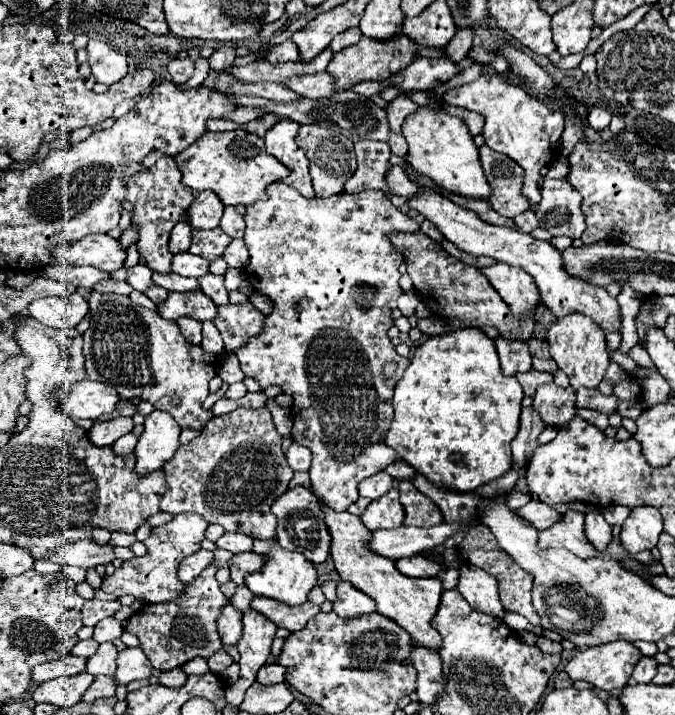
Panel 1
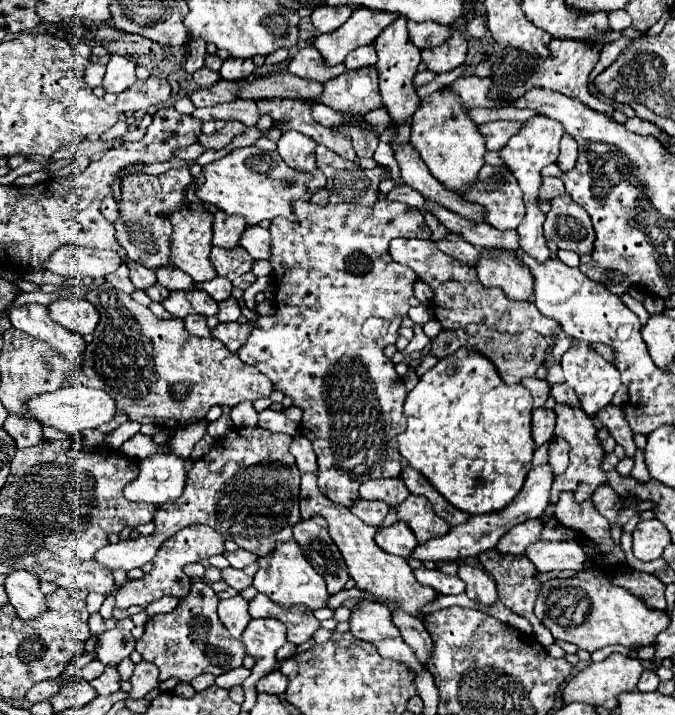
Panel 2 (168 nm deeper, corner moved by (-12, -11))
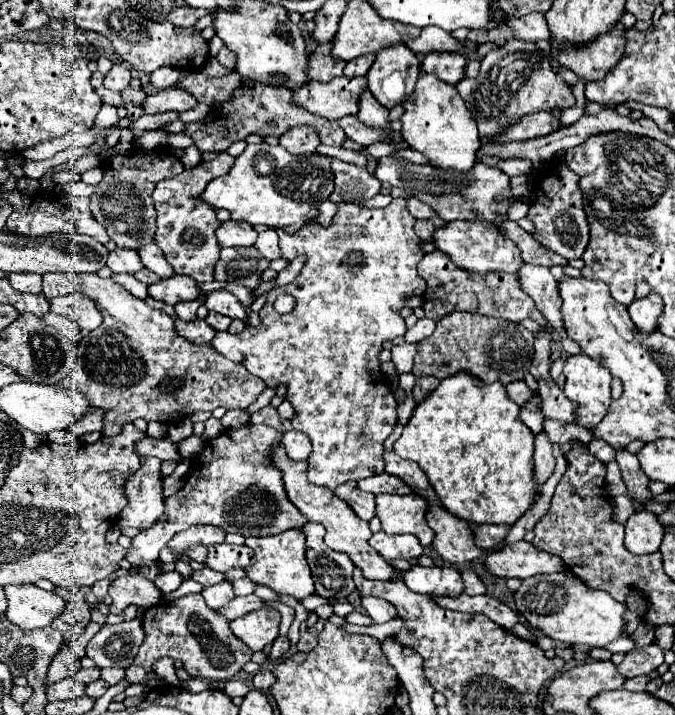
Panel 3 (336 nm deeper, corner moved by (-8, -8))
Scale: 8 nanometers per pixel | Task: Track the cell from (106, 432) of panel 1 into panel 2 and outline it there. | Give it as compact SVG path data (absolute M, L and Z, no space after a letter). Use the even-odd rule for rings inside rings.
M142 433L134 435L132 439L128 439L128 441L120 447L120 451L122 451L124 455L128 455L130 459L136 459L136 461L146 459L148 455L154 455L154 453L166 453L166 449L162 449L160 445L156 445L156 443L152 441L152 437L142 435Z

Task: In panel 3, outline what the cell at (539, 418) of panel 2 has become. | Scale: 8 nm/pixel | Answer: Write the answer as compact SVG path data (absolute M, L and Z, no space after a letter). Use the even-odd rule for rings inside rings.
M534 394L532 400L528 400L528 404L522 406L520 420L522 420L534 434L540 434L540 432L542 432L544 416L542 416L542 404L540 404L540 396L538 396L538 394Z

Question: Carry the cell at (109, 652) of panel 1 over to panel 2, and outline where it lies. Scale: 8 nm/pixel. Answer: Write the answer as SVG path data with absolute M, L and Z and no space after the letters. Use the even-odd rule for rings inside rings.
M108 667L98 679L92 681L92 687L98 691L98 695L112 695L120 689L120 675L114 667Z

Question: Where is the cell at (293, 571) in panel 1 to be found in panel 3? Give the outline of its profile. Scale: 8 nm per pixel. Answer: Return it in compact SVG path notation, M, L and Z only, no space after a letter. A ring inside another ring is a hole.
M294 528L276 536L246 538L246 546L250 546L256 554L256 560L246 568L246 574L254 584L264 584L280 594L290 594L296 600L304 600L306 596L314 594L314 580L310 576L310 566L304 558L304 534L300 530Z

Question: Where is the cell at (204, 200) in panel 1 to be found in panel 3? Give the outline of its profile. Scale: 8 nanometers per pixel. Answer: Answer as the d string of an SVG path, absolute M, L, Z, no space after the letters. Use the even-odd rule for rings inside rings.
M226 220L220 222L220 228L216 230L216 238L220 246L252 246L256 242L256 232L254 226L248 222Z

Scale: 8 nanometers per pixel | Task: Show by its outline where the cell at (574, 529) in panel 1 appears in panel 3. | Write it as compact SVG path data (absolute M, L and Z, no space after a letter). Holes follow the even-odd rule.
M520 540L486 556L486 566L500 578L530 578L536 574L552 574L564 570L564 560L556 554L536 548L532 542Z

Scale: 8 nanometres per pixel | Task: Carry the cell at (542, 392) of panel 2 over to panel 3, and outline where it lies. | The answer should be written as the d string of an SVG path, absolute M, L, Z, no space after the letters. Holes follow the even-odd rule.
M516 380L516 382L508 384L506 390L508 390L508 396L510 396L518 406L524 406L524 404L532 398L532 394L534 394L534 392L526 386L524 380Z

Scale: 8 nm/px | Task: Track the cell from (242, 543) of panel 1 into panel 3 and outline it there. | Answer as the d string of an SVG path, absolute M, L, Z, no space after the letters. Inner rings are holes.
M214 544L212 548L208 548L208 560L206 566L218 572L228 572L230 568L246 568L248 564L252 564L254 560L254 552L248 546L230 546L230 544Z

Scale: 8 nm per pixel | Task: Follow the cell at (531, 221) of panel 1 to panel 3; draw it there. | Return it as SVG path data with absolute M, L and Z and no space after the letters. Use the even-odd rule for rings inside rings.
M524 264L518 272L518 282L522 290L534 300L536 308L550 320L552 326L560 324L560 306L562 300L558 296L558 284L546 266Z

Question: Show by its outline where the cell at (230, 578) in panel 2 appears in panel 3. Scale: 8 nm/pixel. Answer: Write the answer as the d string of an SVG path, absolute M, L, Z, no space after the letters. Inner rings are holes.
M204 566L202 570L192 572L192 578L194 578L196 582L200 582L204 588L208 588L208 586L214 586L214 584L224 582L224 580L226 580L226 574L224 574L224 572L216 572L216 570Z

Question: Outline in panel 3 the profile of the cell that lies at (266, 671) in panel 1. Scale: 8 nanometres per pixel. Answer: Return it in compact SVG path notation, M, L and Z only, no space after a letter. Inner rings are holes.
M262 670L262 672L258 672L258 674L252 678L254 688L256 688L256 690L262 690L262 692L270 690L270 686L272 686L274 682L276 682L276 676L274 676L270 670Z

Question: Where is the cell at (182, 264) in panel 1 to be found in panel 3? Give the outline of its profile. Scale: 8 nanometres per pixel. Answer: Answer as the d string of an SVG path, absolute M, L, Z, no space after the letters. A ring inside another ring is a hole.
M212 290L212 292L206 292L206 302L204 306L208 310L214 310L214 312L220 312L220 314L226 314L230 318L240 318L244 320L246 318L246 310L244 306L238 302L238 298L228 292L228 290Z

